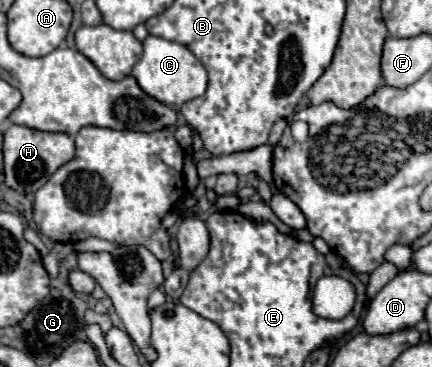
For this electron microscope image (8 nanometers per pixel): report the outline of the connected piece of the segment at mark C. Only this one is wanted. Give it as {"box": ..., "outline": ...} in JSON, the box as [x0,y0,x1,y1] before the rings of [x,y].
{"box":[132,36,208,108],"outline":[[[148,36],[144,42],[144,54],[136,62],[132,76],[136,78],[138,86],[158,102],[164,102],[166,106],[180,108],[188,100],[194,100],[206,92],[208,86],[208,74],[200,60],[182,44],[170,42],[158,36]]]}

